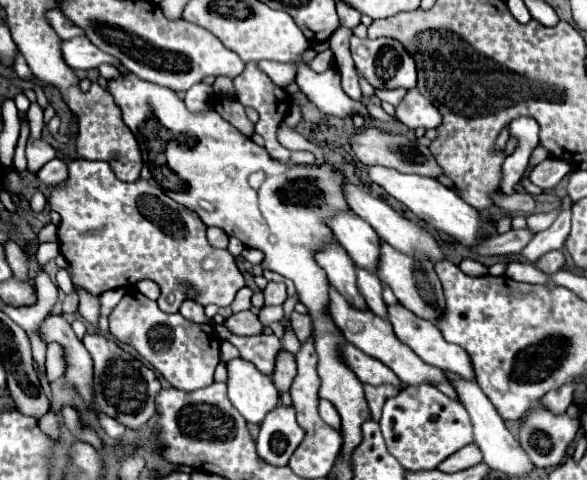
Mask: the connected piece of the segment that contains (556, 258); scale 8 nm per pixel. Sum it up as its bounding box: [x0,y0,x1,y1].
[535,250,565,274]

